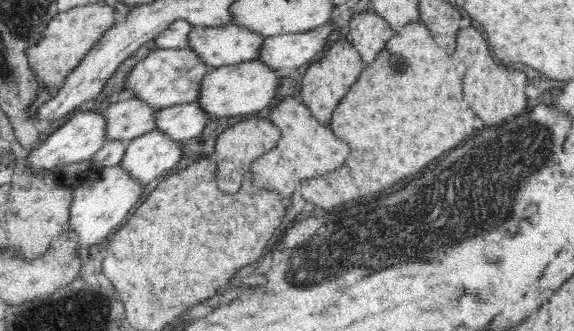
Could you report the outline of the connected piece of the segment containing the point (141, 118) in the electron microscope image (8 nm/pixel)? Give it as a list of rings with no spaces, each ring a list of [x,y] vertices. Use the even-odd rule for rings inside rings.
[[[139,99],[114,101],[106,109],[105,137],[108,140],[132,141],[155,129],[155,110]]]

